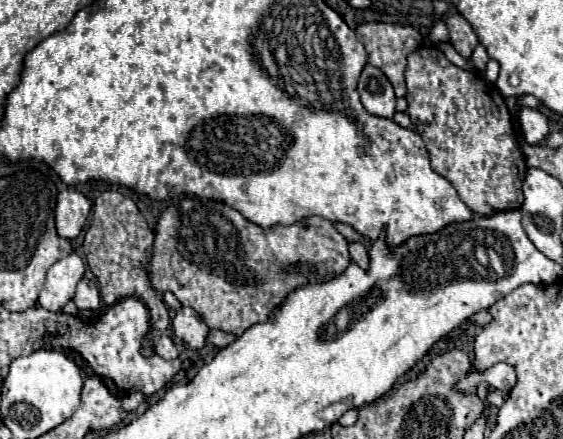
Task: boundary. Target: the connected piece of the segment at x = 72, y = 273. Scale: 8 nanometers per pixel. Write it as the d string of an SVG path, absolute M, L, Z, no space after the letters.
M77 253L59 259L49 271L45 287L39 295L39 305L47 311L61 311L61 307L73 299L75 287L85 273L85 265Z

